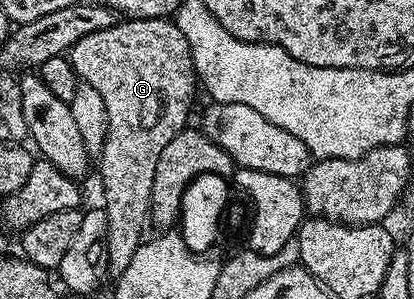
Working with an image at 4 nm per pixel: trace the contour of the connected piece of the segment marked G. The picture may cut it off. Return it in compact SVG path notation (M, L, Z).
M135 17L132 19L118 20L116 25L107 27L107 31L95 31L91 35L83 35L83 39L79 39L79 43L75 43L69 48L67 56L78 78L80 78L84 84L95 87L95 91L99 91L100 97L103 98L103 104L107 106L107 139L103 143L103 151L99 155L99 161L101 161L101 189L105 192L103 208L107 215L108 276L116 279L130 266L131 259L134 258L136 249L146 240L147 233L145 233L145 225L148 226L150 224L149 208L151 207L151 183L155 179L155 163L159 163L159 155L167 148L167 143L171 143L171 139L175 139L175 135L182 133L190 124L189 108L193 105L193 83L195 87L193 56L191 55L189 44L183 35L183 31L179 31L176 20L163 17Z

